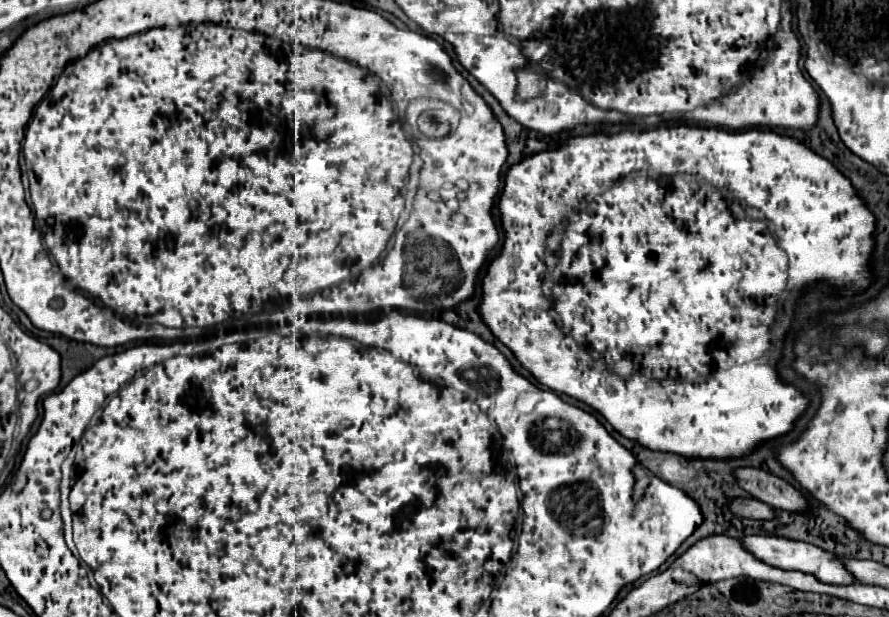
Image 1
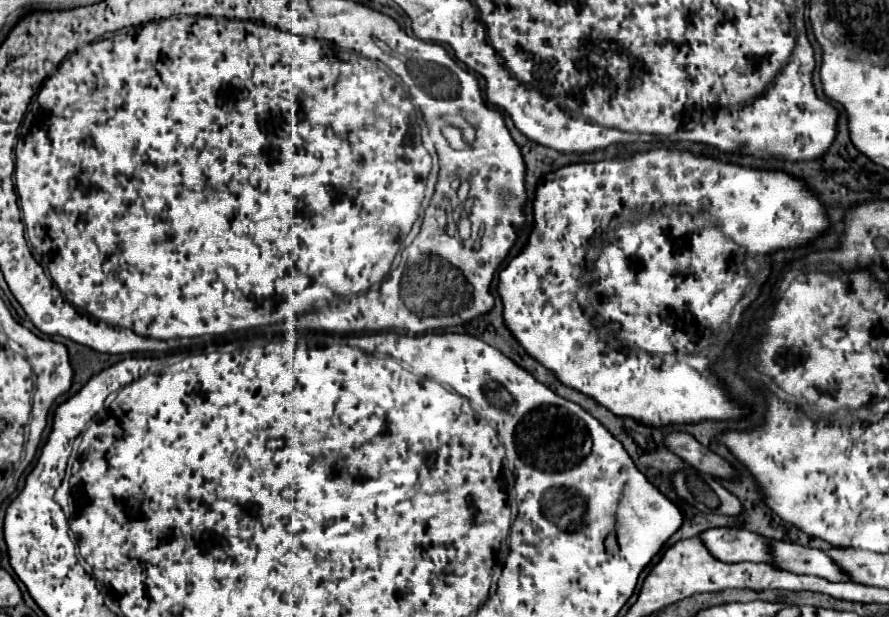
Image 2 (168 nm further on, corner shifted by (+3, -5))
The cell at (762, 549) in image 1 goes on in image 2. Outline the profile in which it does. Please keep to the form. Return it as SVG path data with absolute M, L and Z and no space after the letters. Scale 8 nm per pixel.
M714 527L702 531L698 537L708 549L708 553L712 553L712 557L724 563L740 563L740 561L772 563L774 561L766 539L746 529Z

